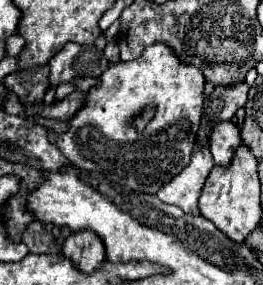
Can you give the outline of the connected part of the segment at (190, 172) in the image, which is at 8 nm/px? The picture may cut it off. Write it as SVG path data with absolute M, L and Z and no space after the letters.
M209 148L195 150L191 156L191 162L185 170L181 170L169 184L165 184L159 192L157 198L163 200L165 204L177 204L185 214L197 216L197 198L201 194L201 188L211 172L215 162L211 160Z

